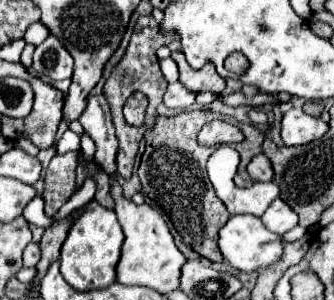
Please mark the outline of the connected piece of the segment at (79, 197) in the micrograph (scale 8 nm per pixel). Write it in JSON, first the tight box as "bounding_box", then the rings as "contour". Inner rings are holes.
{"bounding_box":[53,176,97,220],"contour":[[[89,176],[87,180],[85,180],[85,184],[83,184],[83,188],[81,190],[77,190],[69,200],[67,200],[67,204],[57,212],[53,218],[57,220],[61,220],[61,218],[67,218],[75,208],[81,208],[81,206],[85,206],[93,196],[95,196],[95,188],[97,188],[97,184],[95,184],[95,178],[93,176]]]}

